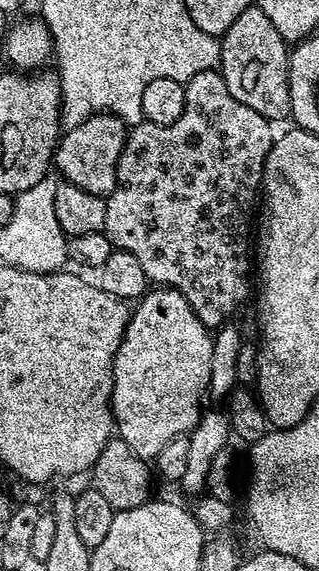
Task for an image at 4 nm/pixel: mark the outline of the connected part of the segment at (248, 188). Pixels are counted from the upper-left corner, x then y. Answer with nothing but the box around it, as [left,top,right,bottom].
[103,70,274,329]

